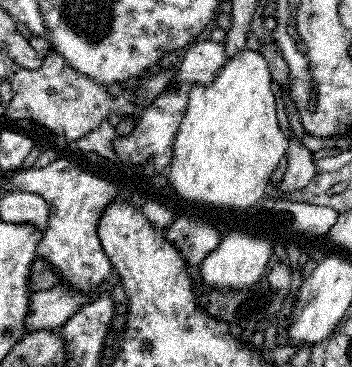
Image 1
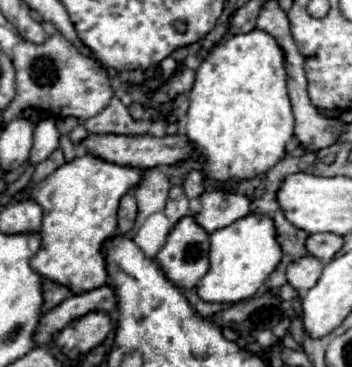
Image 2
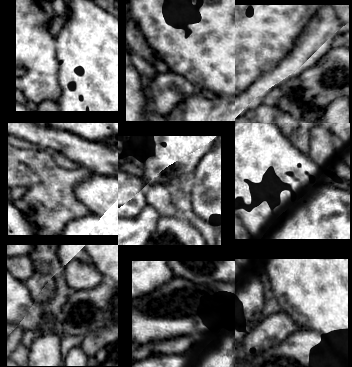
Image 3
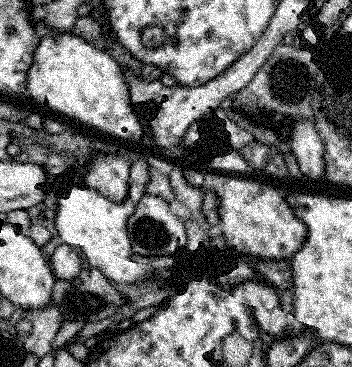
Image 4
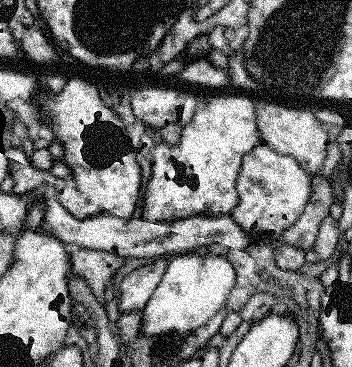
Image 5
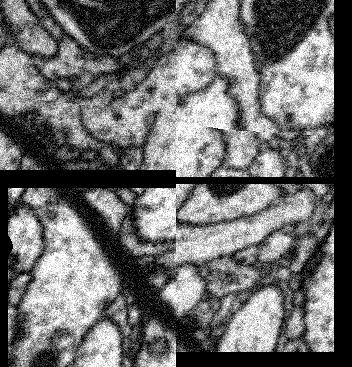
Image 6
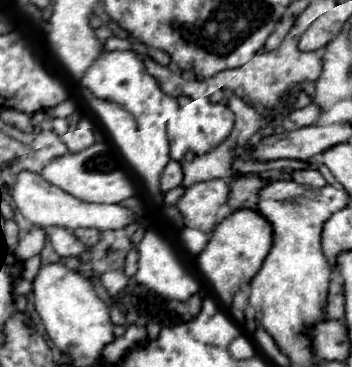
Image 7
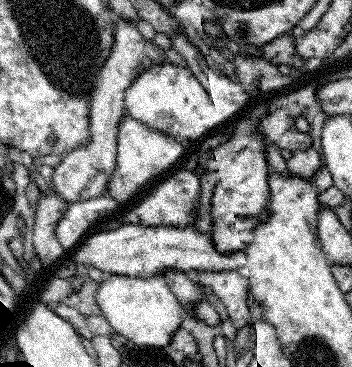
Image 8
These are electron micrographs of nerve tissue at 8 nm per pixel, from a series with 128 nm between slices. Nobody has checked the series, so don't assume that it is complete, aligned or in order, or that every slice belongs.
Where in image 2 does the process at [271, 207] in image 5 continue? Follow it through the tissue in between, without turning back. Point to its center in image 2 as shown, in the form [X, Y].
[328, 205]

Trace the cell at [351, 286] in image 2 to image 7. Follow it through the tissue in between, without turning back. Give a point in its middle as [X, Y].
[78, 325]

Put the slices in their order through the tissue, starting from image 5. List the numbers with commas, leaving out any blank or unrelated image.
5, 8, 6, 7, 1, 2, 4, 3

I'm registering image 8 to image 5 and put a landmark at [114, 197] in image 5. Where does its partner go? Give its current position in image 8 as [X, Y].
[240, 175]

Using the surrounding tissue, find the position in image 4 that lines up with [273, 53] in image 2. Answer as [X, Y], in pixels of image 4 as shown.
[58, 72]

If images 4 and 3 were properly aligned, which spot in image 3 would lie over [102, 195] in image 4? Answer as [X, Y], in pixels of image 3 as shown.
[125, 227]

